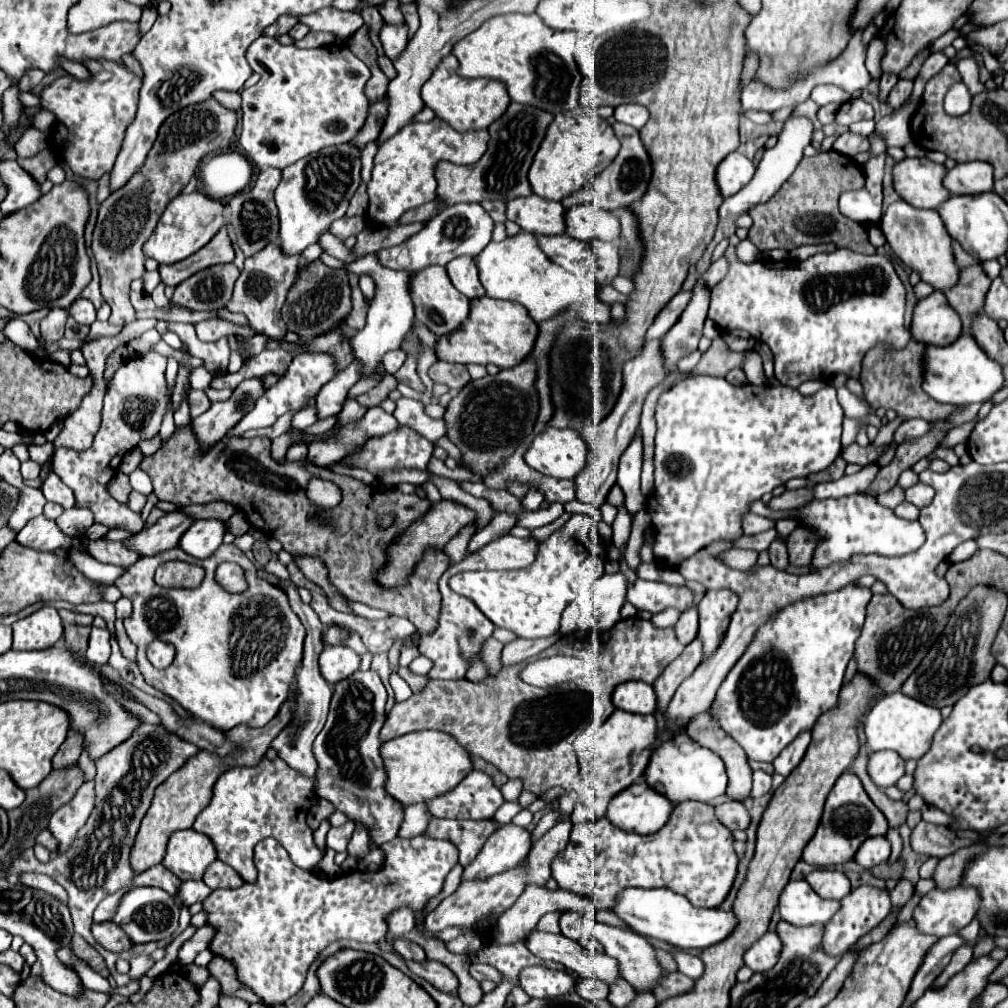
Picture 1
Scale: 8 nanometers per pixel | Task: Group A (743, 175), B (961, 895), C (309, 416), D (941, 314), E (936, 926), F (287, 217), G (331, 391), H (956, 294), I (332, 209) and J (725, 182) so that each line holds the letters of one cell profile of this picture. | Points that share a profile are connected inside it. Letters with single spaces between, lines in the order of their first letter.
A J
B E
C
D
F I
G
H

